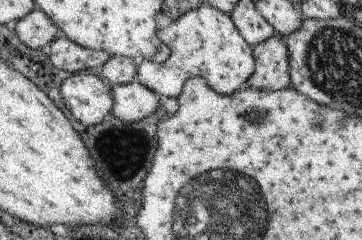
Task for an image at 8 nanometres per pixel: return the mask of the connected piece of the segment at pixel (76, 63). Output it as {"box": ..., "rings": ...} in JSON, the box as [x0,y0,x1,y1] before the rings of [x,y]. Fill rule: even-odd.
{"box":[46,35,110,74],"rings":[[[59,35],[52,41],[46,51],[54,67],[76,74],[76,71],[86,71],[94,67],[103,67],[110,56],[104,51],[96,51],[82,47]]]}

